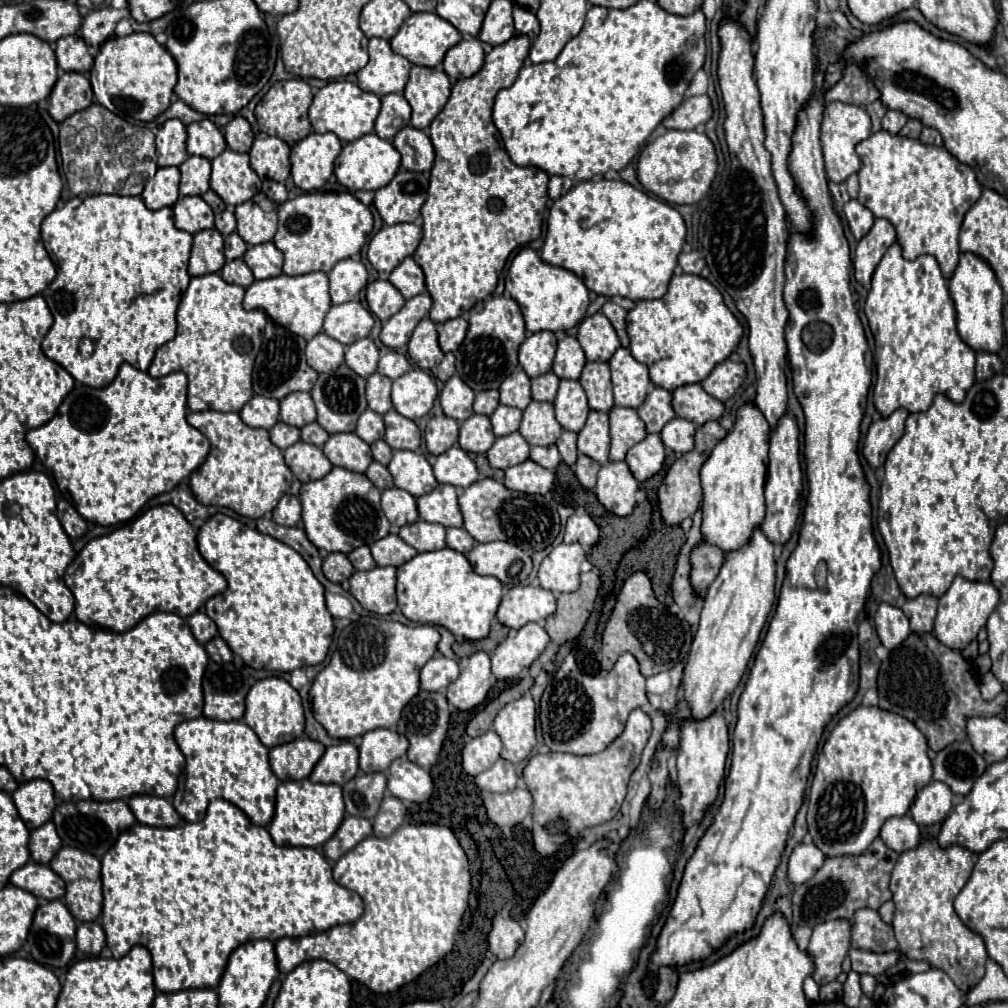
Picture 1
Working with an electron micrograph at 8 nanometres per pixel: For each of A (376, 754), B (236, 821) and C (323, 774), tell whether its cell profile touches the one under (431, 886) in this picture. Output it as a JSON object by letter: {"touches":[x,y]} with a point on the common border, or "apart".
{"A":"apart","B":{"touches":[338,924]},"C":"apart"}

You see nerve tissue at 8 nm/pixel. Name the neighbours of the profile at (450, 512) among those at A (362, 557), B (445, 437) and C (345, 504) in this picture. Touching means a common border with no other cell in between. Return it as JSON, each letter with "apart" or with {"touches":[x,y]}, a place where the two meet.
{"A":"apart","B":"apart","C":"apart"}

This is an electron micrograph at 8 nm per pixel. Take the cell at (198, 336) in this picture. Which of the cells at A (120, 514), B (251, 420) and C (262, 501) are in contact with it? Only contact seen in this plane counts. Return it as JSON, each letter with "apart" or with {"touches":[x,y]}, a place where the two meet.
{"A":{"touches":[172,372]},"B":{"touches":[246,402]},"C":{"touches":[214,410]}}

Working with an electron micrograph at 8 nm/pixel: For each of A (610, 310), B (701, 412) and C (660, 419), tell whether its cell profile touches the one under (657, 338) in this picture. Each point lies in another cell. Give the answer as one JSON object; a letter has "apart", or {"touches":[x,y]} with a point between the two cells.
{"A":{"touches":[626,330]},"B":{"touches":[686,384]},"C":{"touches":[662,387]}}

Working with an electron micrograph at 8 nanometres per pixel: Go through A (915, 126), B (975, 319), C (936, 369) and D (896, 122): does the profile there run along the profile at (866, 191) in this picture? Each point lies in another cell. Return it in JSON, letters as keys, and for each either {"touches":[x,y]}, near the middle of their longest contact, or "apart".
{"A":{"touches":[909,136]},"B":{"touches":[955,267]},"C":{"touches":[922,254]},"D":{"touches":[890,132]}}

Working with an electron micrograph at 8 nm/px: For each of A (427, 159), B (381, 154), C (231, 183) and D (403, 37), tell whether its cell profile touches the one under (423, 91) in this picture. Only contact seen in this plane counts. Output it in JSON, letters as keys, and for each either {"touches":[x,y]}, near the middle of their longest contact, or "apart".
{"A":{"touches":[418,128]},"B":"apart","C":"apart","D":{"touches":[427,66]}}

